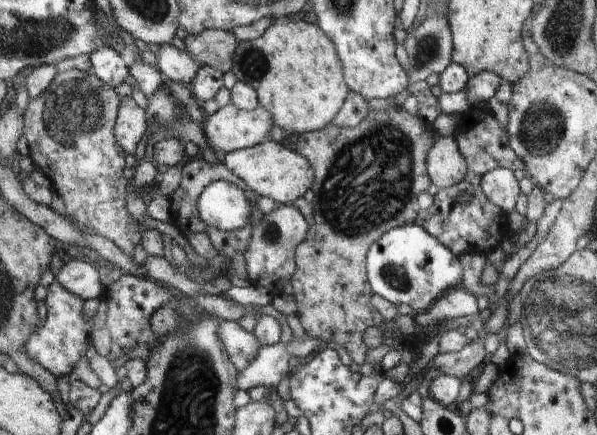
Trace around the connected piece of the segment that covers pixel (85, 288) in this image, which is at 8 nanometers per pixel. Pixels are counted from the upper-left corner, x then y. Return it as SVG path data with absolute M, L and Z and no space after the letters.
M70 260L55 274L55 281L80 300L98 298L102 294L102 284L92 263Z

